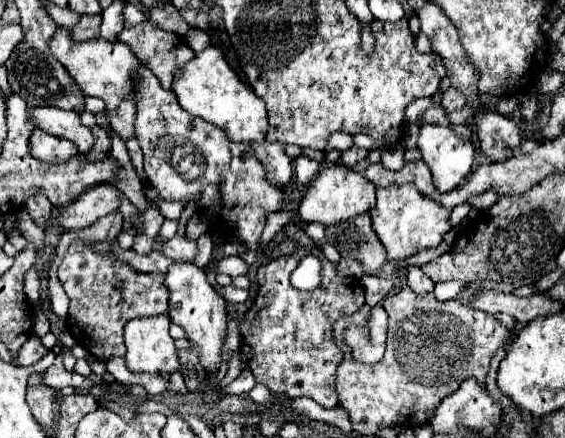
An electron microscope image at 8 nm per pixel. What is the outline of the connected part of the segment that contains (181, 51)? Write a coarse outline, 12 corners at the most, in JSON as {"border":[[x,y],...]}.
{"border":[[149,20],[117,40],[171,88],[175,68],[195,54]]}

